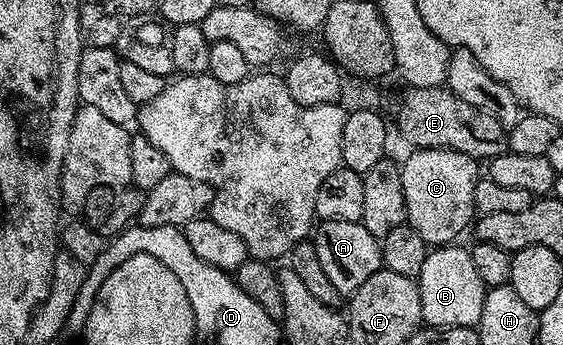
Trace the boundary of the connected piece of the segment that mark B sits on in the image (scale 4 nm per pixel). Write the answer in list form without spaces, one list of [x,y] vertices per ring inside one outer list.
[[[452,243],[432,248],[427,254],[425,264],[417,278],[421,291],[421,315],[424,322],[433,329],[475,329],[481,319],[481,307],[485,307],[487,286],[484,285],[481,275],[477,275],[477,267],[473,267],[470,248],[462,244]]]

